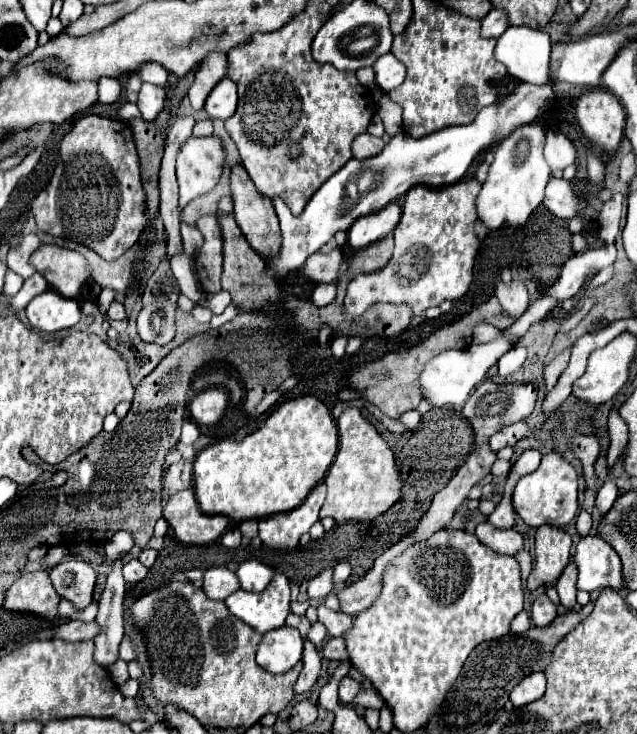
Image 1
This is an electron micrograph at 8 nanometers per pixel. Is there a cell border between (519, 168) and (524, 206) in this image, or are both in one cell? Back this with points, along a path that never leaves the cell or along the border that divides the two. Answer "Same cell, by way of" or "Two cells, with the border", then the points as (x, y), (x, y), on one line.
Same cell, by way of (522, 187)

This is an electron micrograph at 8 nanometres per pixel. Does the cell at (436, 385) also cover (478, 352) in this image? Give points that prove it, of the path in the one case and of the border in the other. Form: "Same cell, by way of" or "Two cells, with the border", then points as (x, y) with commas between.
Same cell, by way of (460, 369)

